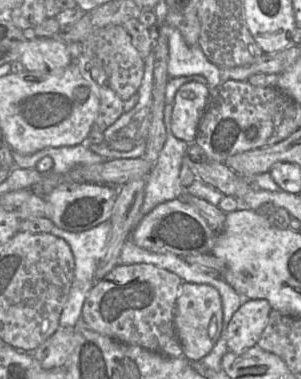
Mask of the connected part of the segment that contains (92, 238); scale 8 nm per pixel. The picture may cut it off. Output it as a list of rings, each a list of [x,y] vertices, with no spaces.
[[[105,221],[83,232],[69,232],[56,226],[50,231],[50,234],[68,243],[75,262],[73,282],[59,319],[60,328],[76,328],[81,324],[83,304],[89,291],[95,284],[95,271],[109,241],[110,231],[111,224],[109,221]]]

